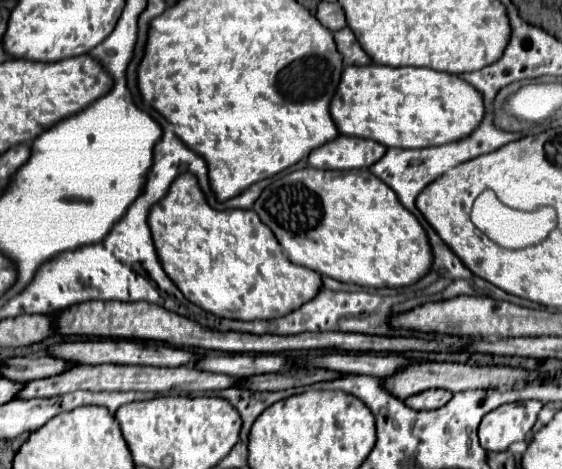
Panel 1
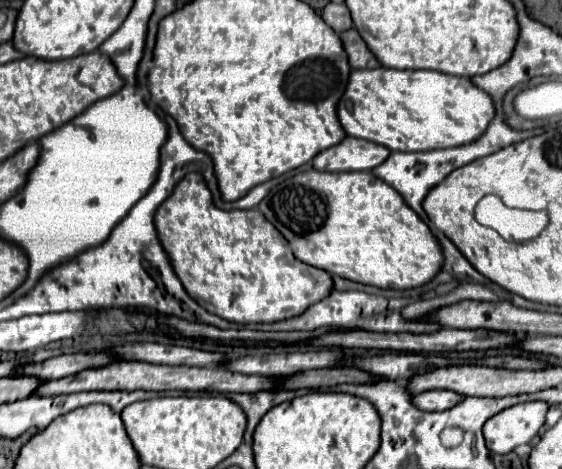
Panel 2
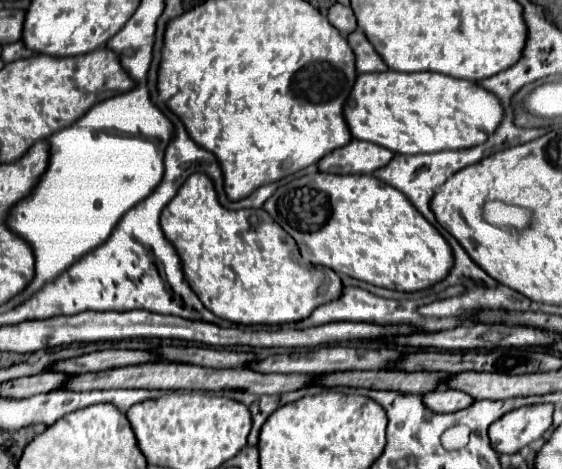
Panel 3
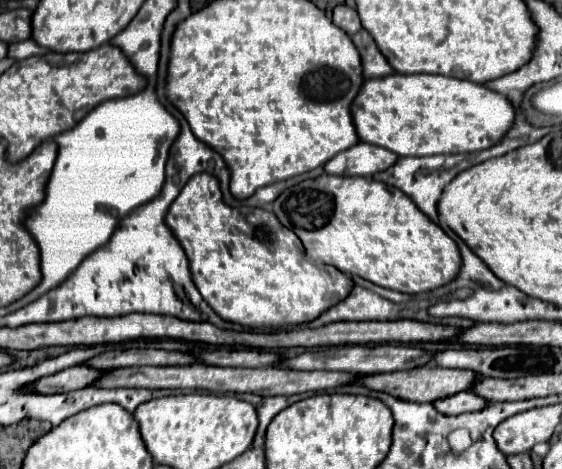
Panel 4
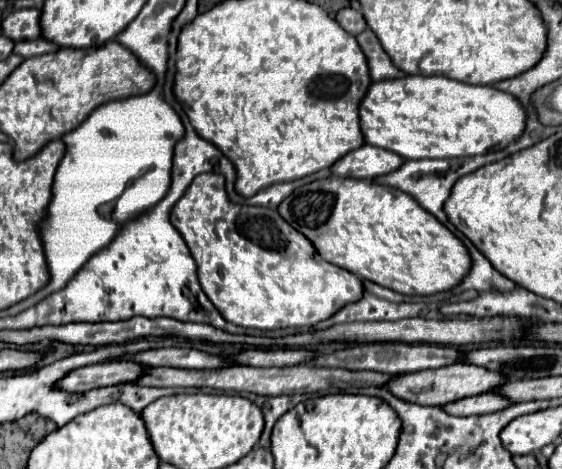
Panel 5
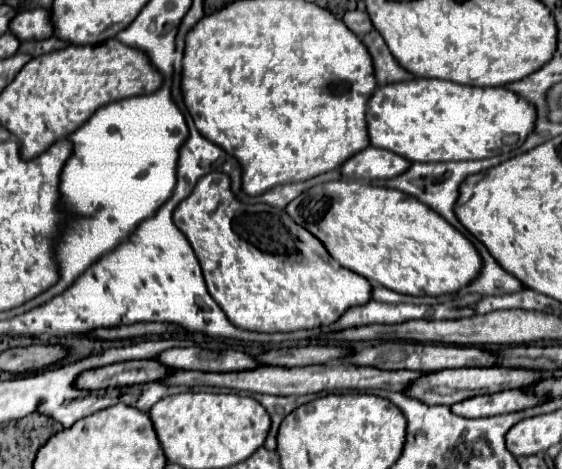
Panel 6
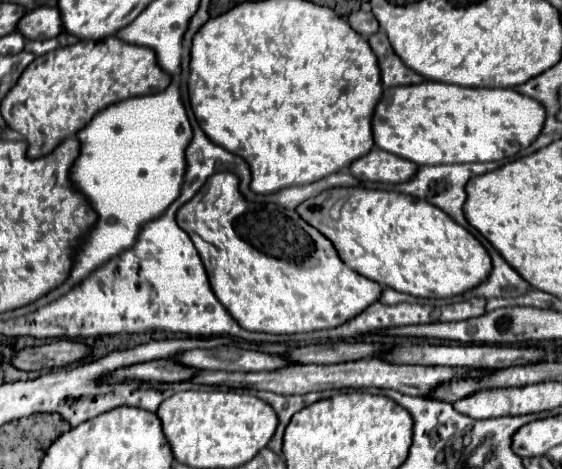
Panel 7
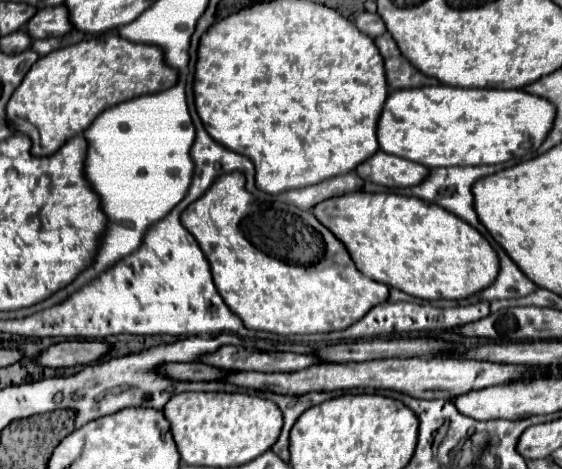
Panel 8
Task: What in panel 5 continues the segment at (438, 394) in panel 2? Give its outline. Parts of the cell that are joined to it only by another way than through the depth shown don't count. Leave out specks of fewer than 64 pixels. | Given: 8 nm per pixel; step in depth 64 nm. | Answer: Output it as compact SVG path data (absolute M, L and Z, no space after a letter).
M490 392L486 394L476 394L476 396L466 396L454 402L448 402L442 406L444 412L452 414L452 416L472 416L472 414L488 414L492 410L500 410L506 408L508 400L504 400L502 396L492 396Z

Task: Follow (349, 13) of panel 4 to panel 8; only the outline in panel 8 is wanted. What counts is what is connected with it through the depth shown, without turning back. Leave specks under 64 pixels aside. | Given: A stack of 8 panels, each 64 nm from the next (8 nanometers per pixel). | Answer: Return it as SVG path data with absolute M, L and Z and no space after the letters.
M364 12L364 14L358 14L356 16L356 28L362 32L362 34L366 34L366 36L370 36L370 38L376 38L376 36L380 36L380 34L384 34L384 22L380 22L380 18L378 18L378 14L370 14L370 12Z

